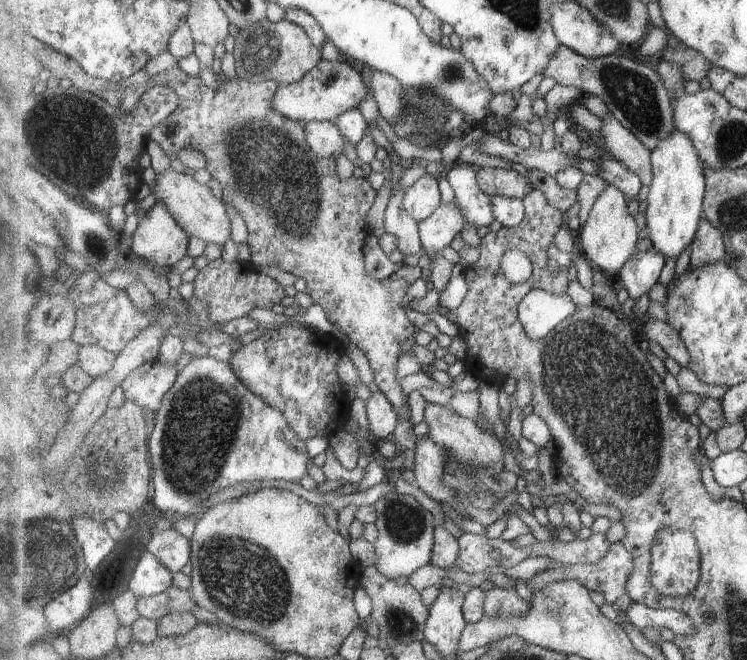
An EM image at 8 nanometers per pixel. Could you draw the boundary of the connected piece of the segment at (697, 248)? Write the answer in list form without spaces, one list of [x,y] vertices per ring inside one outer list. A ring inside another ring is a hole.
[[[707,218],[701,220],[695,241],[691,245],[691,269],[698,269],[725,259],[726,243],[723,234]]]

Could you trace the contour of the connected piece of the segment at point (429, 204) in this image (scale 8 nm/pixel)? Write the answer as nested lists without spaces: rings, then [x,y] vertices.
[[[428,172],[406,190],[404,207],[416,221],[429,218],[439,208],[442,195],[438,179],[438,176]]]

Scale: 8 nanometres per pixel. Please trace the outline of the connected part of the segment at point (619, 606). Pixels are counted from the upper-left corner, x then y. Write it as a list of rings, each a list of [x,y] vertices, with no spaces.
[[[616,541],[611,544],[607,556],[598,564],[558,564],[557,567],[537,573],[533,578],[527,580],[525,584],[533,591],[535,589],[545,590],[545,586],[549,586],[553,582],[561,582],[561,580],[579,580],[591,592],[601,593],[605,603],[613,606],[615,610],[626,612],[632,602],[626,591],[626,582],[633,567],[631,555],[619,541]]]

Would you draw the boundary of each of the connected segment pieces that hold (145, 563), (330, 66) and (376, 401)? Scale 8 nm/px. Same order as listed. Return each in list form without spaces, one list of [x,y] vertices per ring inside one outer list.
[[[147,549],[131,576],[129,590],[137,597],[155,596],[173,588],[173,572]]]
[[[322,58],[300,81],[279,85],[274,107],[281,111],[281,114],[302,123],[336,122],[343,113],[359,109],[369,92],[371,88],[363,80],[360,67],[355,62],[351,62],[350,59],[330,61]]]
[[[377,391],[366,402],[366,413],[371,435],[375,443],[392,438],[398,426],[400,416],[393,404],[383,392]]]

